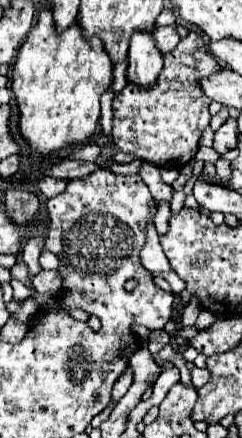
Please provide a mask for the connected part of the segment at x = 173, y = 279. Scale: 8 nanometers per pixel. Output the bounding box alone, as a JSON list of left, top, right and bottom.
[152,271,185,294]

